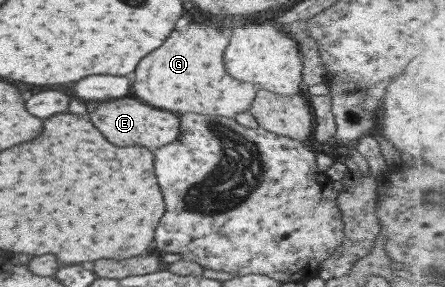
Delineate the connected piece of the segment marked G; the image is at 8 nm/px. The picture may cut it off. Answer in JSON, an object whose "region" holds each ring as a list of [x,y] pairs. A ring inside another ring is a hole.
{"region":[[[192,23],[186,33],[172,31],[170,37],[142,57],[134,69],[136,77],[130,87],[130,95],[150,107],[170,111],[176,115],[200,113],[234,118],[237,113],[247,111],[255,96],[256,87],[243,81],[234,81],[224,73],[222,49],[228,39],[214,27]]]}

